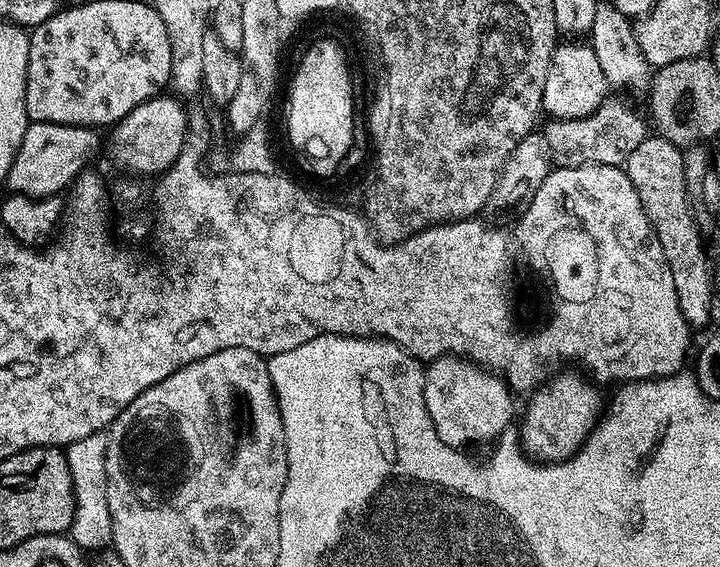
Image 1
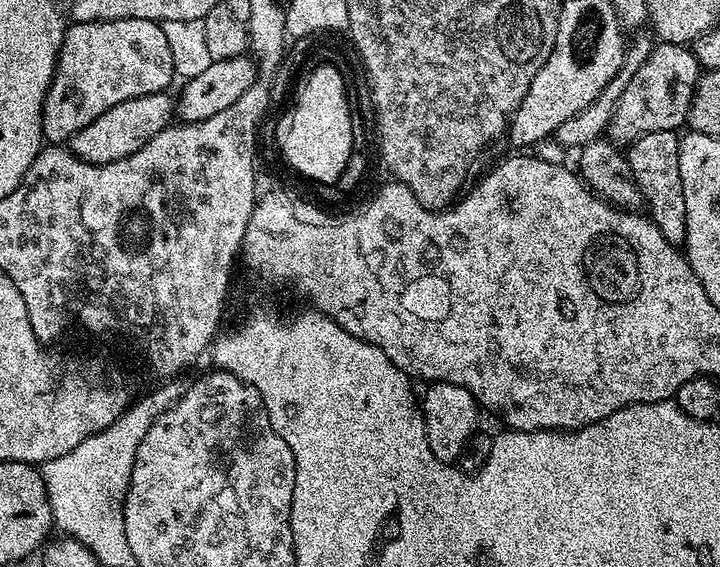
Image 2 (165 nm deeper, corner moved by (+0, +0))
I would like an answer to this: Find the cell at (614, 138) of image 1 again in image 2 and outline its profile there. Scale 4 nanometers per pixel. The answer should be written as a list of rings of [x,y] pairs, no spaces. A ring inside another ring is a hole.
[[[660,42],[657,43],[657,45],[658,46],[647,56],[646,60],[633,72],[632,76],[630,78],[627,77],[624,89],[622,90],[622,94],[616,102],[616,108],[612,111],[612,117],[608,119],[606,136],[607,139],[616,146],[630,145],[634,143],[634,141],[636,141],[638,138],[645,136],[648,133],[656,133],[658,130],[666,129],[668,131],[675,131],[676,129],[679,129],[678,126],[681,125],[681,127],[683,127],[687,121],[689,102],[692,101],[693,90],[700,77],[700,67],[696,60],[696,56],[693,55],[691,49],[685,45],[670,44],[666,42]]]

